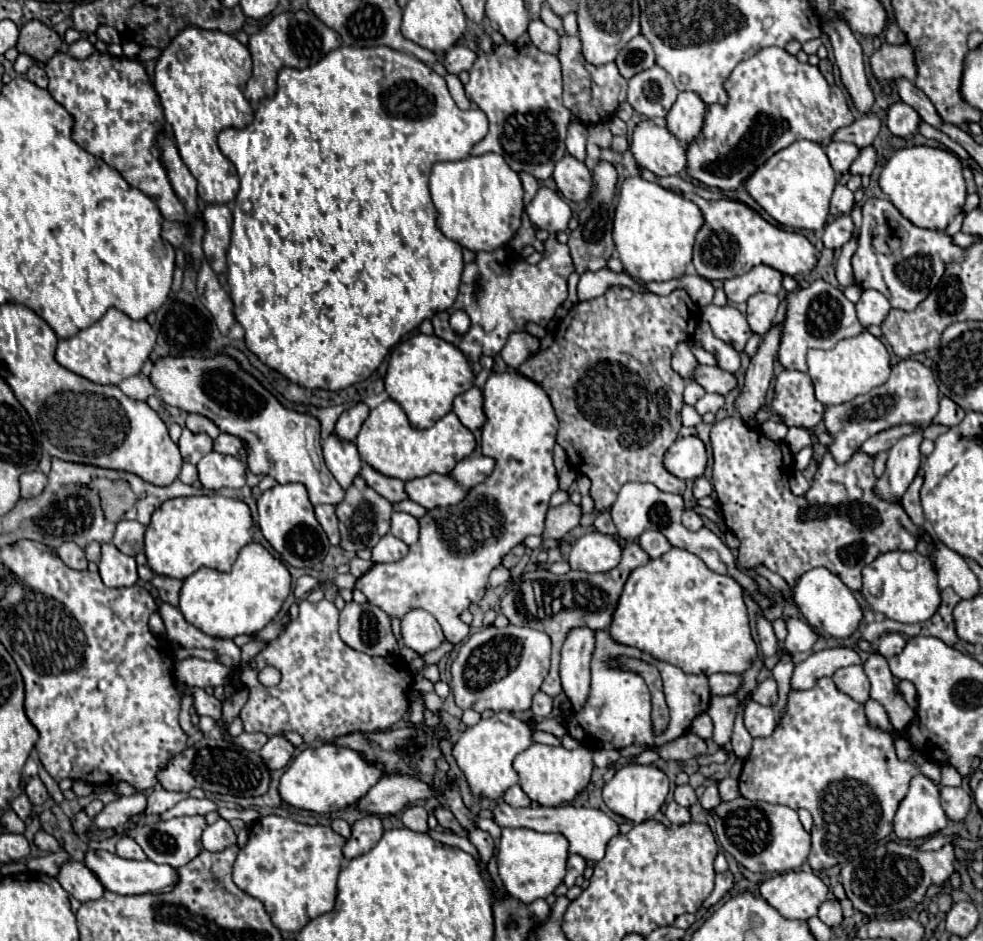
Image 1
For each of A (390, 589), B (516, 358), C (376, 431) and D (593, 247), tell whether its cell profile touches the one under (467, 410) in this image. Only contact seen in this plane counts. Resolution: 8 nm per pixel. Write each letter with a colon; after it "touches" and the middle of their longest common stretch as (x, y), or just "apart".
A: touches (482, 409)
B: apart
C: touches (460, 421)
D: apart

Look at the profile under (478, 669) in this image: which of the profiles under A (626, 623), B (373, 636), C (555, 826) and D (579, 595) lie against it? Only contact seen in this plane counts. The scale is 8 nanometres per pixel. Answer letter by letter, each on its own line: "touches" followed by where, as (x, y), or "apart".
A: apart
B: apart
C: apart
D: touches (550, 642)

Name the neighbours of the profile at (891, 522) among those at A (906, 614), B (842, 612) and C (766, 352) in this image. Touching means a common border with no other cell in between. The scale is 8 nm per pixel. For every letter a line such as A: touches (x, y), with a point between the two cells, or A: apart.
A: touches (874, 560)
B: touches (830, 572)
C: touches (746, 422)

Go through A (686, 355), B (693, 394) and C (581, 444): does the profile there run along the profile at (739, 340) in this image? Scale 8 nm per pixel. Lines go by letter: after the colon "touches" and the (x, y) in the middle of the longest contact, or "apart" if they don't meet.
A: apart
B: apart
C: touches (698, 314)

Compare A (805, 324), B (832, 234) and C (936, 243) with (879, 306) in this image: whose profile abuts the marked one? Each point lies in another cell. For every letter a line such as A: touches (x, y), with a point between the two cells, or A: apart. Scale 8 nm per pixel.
A: touches (858, 317)
B: apart
C: touches (878, 291)

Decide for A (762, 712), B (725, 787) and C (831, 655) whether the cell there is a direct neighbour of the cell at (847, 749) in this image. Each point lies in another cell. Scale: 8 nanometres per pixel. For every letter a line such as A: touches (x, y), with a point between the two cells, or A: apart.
A: touches (769, 734)
B: touches (738, 787)
C: touches (813, 686)

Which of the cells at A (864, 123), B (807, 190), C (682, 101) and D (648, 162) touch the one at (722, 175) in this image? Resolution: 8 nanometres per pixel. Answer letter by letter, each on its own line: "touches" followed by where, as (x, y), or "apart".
A: touches (840, 127)
B: touches (778, 151)
C: touches (700, 129)
D: touches (686, 157)

